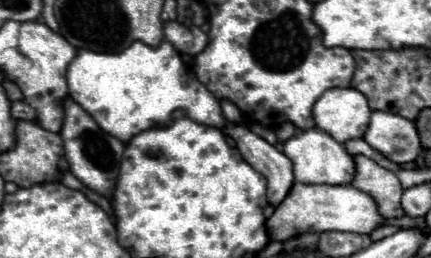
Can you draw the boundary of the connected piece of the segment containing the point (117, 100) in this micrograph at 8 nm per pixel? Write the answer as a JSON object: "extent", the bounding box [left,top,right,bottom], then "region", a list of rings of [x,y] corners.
{"extent":[68,42,224,142],"region":[[[134,42],[120,54],[100,54],[92,50],[80,50],[74,62],[68,66],[68,90],[70,98],[78,102],[94,122],[120,142],[130,142],[134,134],[162,126],[170,122],[172,112],[184,110],[188,118],[206,126],[224,128],[220,102],[210,90],[196,78],[192,66],[186,68],[184,86],[184,62],[178,50],[170,42],[162,42],[158,48]]]}

